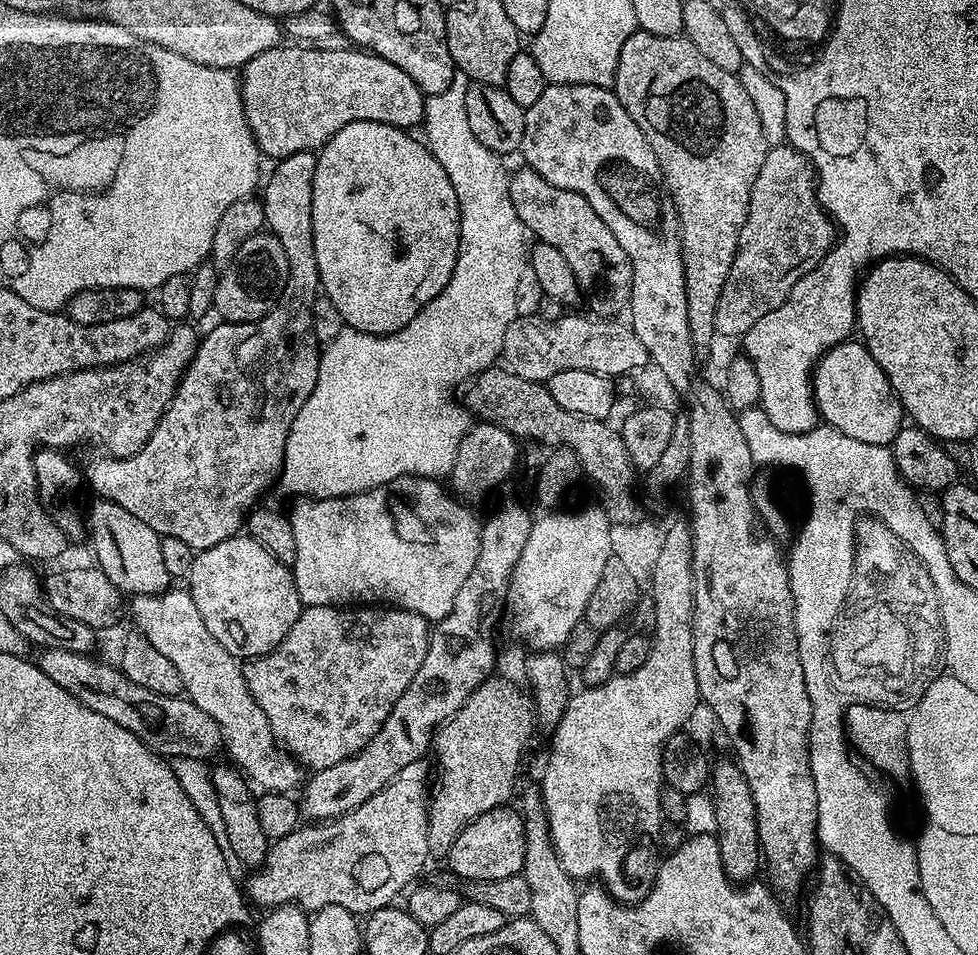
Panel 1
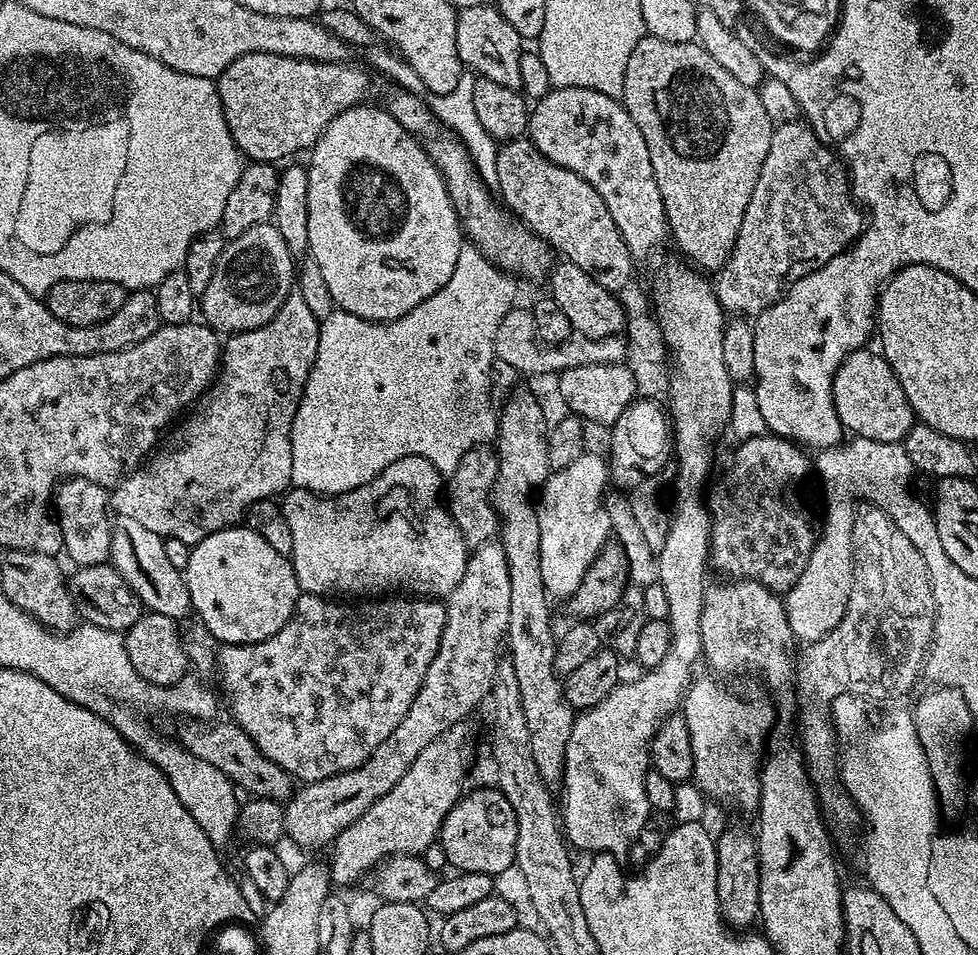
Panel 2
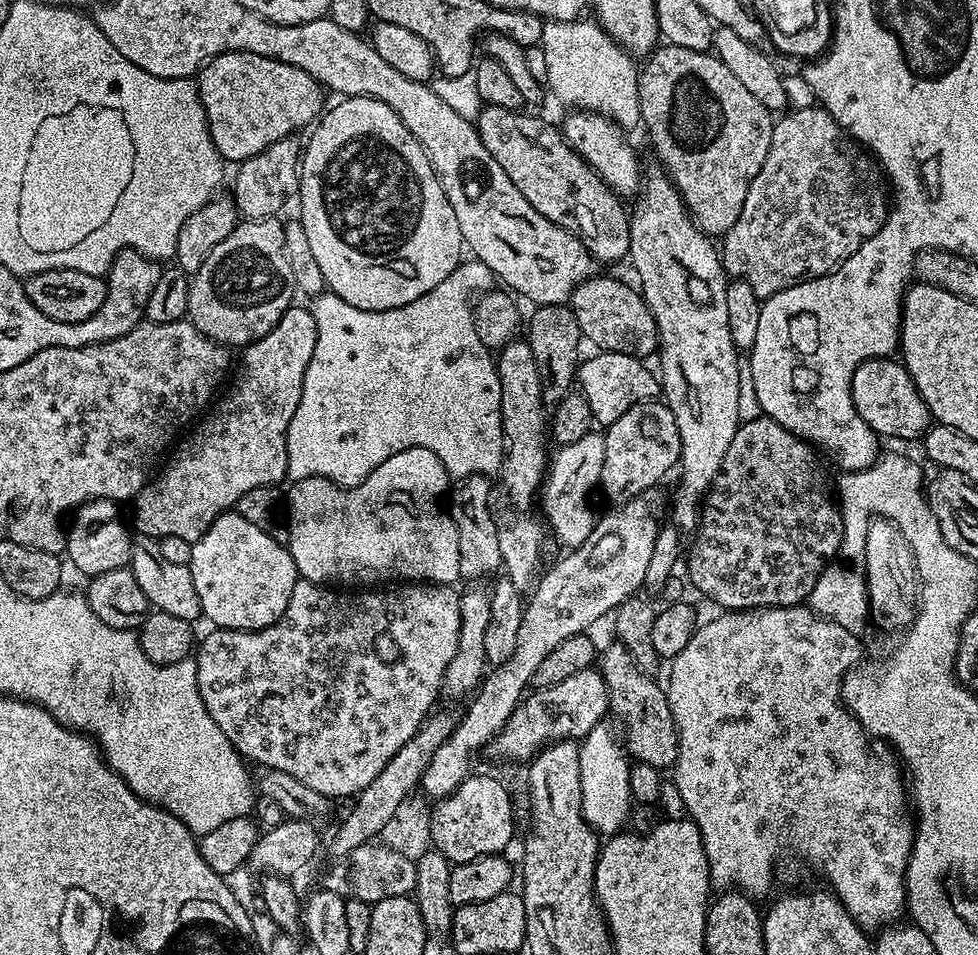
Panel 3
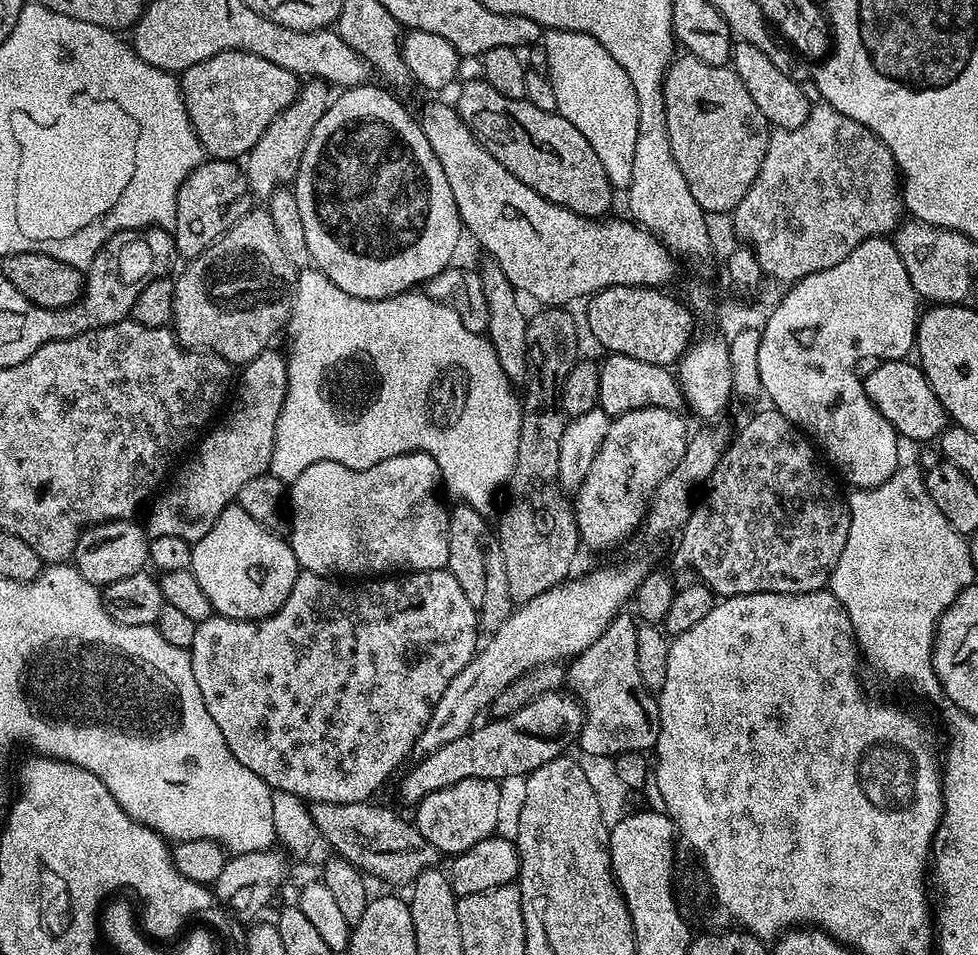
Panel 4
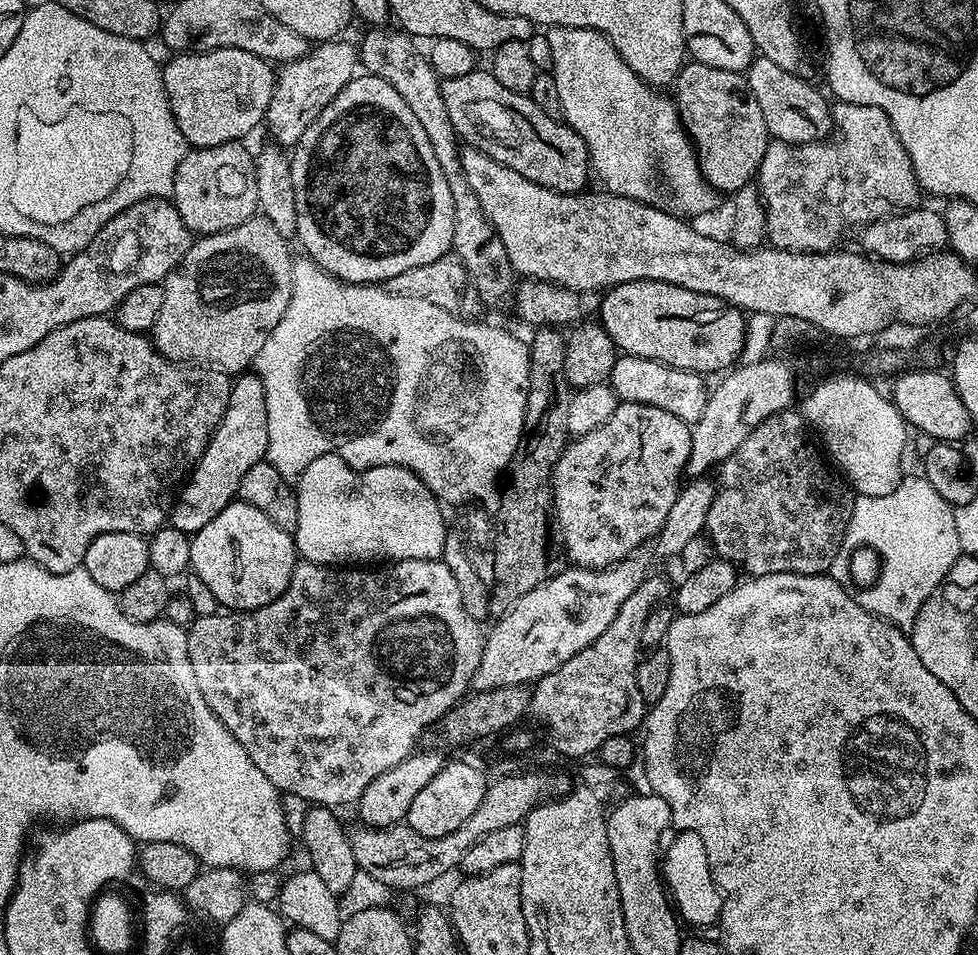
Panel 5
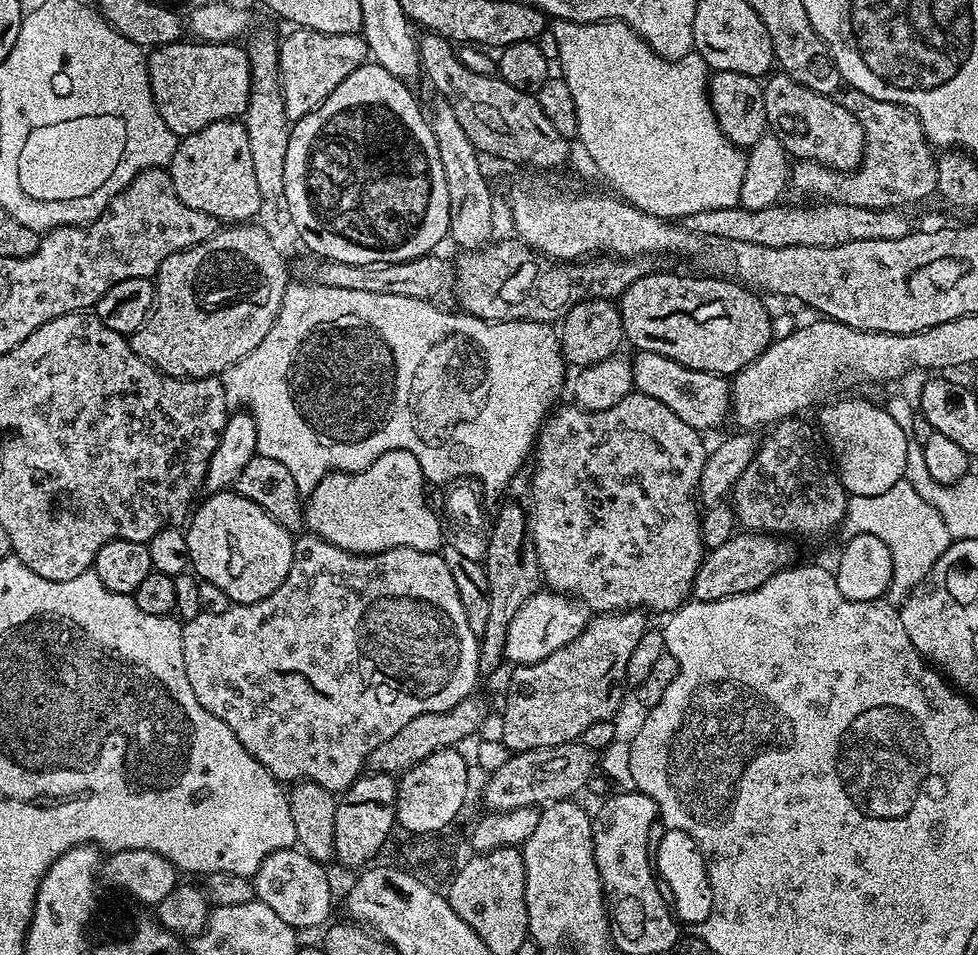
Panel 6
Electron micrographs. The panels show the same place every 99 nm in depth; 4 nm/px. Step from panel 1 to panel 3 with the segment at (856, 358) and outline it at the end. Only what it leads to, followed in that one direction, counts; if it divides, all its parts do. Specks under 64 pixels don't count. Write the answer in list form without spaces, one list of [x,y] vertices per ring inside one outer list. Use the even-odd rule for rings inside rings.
[[[896,358],[867,360],[854,370],[852,379],[852,401],[854,410],[866,421],[877,436],[897,436],[900,440],[919,441],[933,423],[922,394],[914,386],[903,363]]]

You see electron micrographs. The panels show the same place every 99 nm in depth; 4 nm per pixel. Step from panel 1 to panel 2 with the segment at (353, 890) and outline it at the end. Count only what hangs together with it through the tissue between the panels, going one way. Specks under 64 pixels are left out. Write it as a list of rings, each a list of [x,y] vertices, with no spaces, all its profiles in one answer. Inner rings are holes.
[[[468,722],[450,726],[414,762],[410,770],[398,778],[398,786],[390,794],[382,794],[346,830],[336,835],[330,845],[332,861],[326,864],[333,885],[352,884],[371,873],[389,857],[407,854],[422,854],[428,846],[437,843],[440,827],[446,814],[460,799],[464,788],[464,775],[468,772],[468,743],[472,740],[472,728]]]

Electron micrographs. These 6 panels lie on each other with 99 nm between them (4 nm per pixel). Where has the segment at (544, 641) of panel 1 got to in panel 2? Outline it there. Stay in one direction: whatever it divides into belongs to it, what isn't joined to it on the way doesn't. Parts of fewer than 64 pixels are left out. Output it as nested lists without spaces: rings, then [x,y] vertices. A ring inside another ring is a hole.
[[[588,450],[574,458],[570,466],[555,469],[540,489],[536,505],[538,550],[542,562],[542,582],[549,597],[573,596],[594,558],[609,543],[608,534],[610,536],[613,527],[604,505],[609,484],[610,468],[605,457],[603,460]]]

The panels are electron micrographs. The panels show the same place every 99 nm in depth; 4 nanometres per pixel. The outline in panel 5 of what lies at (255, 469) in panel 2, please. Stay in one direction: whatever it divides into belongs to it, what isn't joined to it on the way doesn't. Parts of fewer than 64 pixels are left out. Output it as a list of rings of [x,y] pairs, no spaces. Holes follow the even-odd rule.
[[[237,375],[232,380],[230,402],[226,406],[226,414],[222,414],[222,422],[214,430],[202,458],[190,473],[190,479],[179,489],[171,505],[171,527],[189,534],[202,530],[206,522],[222,514],[222,510],[226,510],[226,506],[237,499],[246,470],[250,470],[250,466],[265,459],[267,455],[266,390],[259,376]]]

